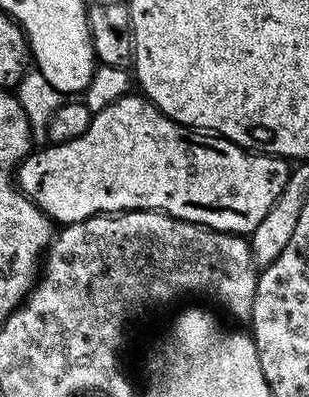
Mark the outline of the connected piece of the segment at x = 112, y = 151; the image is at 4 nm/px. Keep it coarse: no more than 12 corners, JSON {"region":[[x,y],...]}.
{"region":[[117,99],[16,181],[51,220],[248,236],[287,159]]}

